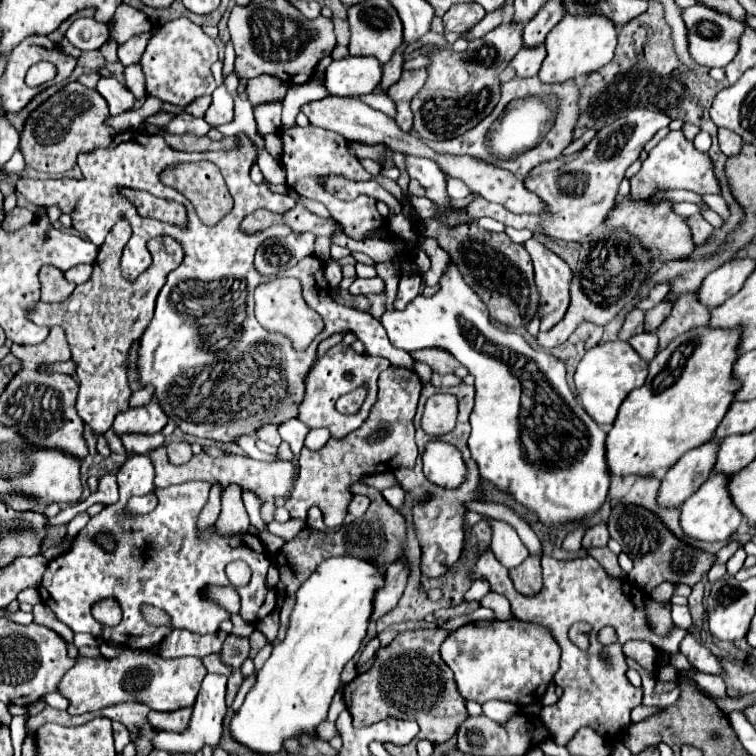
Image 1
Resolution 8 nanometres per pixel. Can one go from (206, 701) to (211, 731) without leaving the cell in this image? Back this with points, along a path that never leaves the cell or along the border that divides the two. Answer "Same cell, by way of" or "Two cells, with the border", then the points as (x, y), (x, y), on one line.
Same cell, by way of (207, 716)

